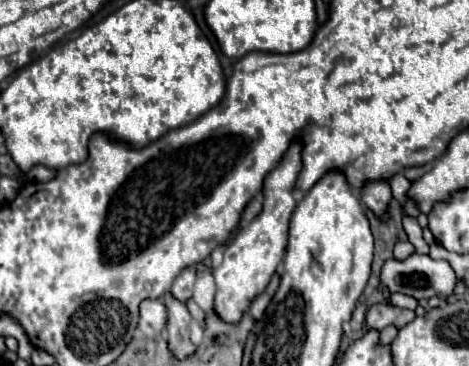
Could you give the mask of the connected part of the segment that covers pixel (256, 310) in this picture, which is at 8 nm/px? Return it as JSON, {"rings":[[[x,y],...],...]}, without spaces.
{"rings":[[[275,274],[275,276],[271,278],[269,286],[265,288],[265,292],[259,294],[259,296],[251,302],[251,314],[255,316],[255,320],[259,320],[259,318],[263,316],[263,312],[265,312],[265,308],[269,306],[271,298],[273,298],[273,294],[275,294],[275,290],[277,290],[277,286],[279,286],[279,276]]]}

